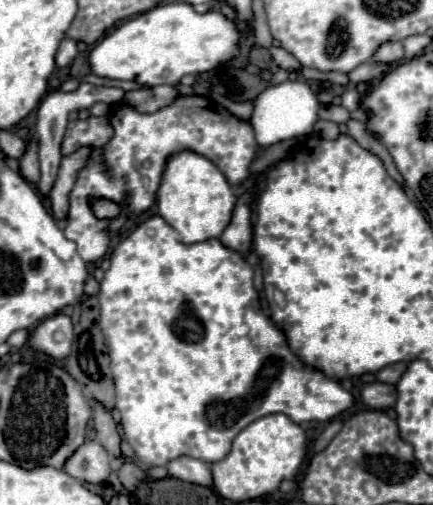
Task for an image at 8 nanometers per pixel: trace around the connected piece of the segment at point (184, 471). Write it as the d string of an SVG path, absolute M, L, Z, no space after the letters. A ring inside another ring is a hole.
M181 456L173 462L167 464L169 476L191 482L191 484L199 484L199 486L211 486L213 478L211 478L211 466L203 460L191 458L191 456Z

